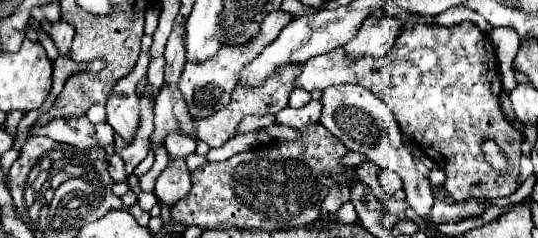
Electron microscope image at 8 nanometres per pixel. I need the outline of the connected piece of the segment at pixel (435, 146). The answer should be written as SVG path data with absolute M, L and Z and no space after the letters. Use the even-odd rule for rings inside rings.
M407 21L386 57L366 57L354 63L342 49L334 49L308 59L294 87L312 93L314 89L324 91L340 83L358 83L390 107L400 131L408 133L432 161L444 163L440 165L446 173L444 189L454 201L466 201L470 197L508 197L518 189L522 135L502 117L498 59L494 47L490 47L488 35L472 21L450 27ZM484 139L494 139L508 155L510 165L504 173L494 171L486 163L480 151Z

